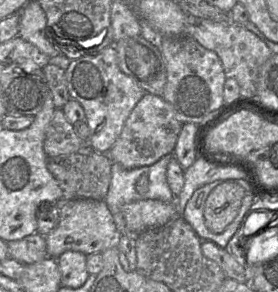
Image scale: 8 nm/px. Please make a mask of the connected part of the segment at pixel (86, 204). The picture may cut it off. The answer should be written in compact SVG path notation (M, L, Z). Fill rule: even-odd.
M71 199L52 203L59 203L60 215L57 226L45 235L48 257L57 259L68 250L89 255L118 247L122 233L118 230L114 217L104 200Z

